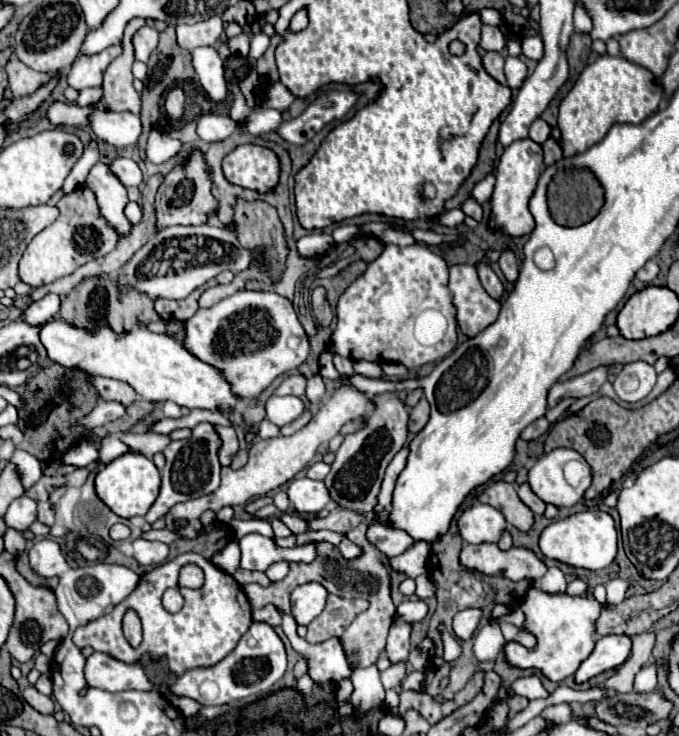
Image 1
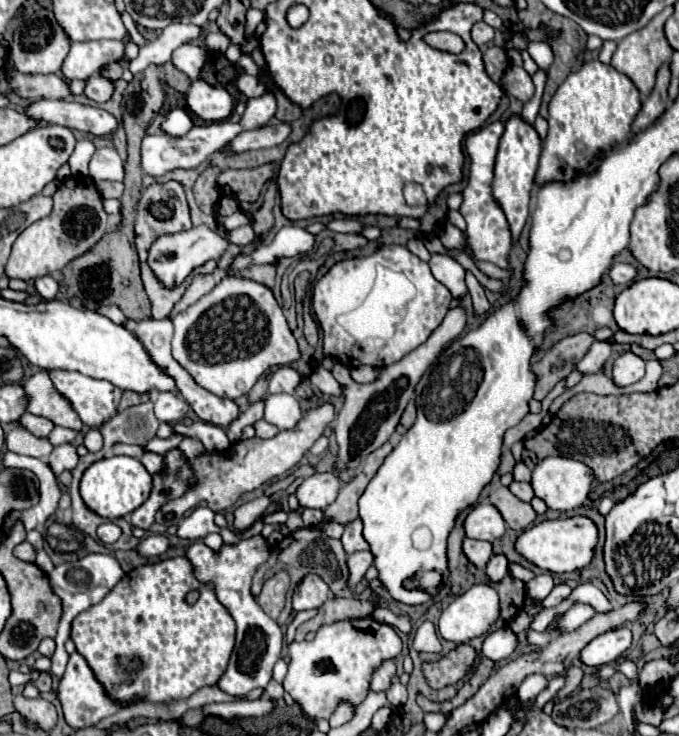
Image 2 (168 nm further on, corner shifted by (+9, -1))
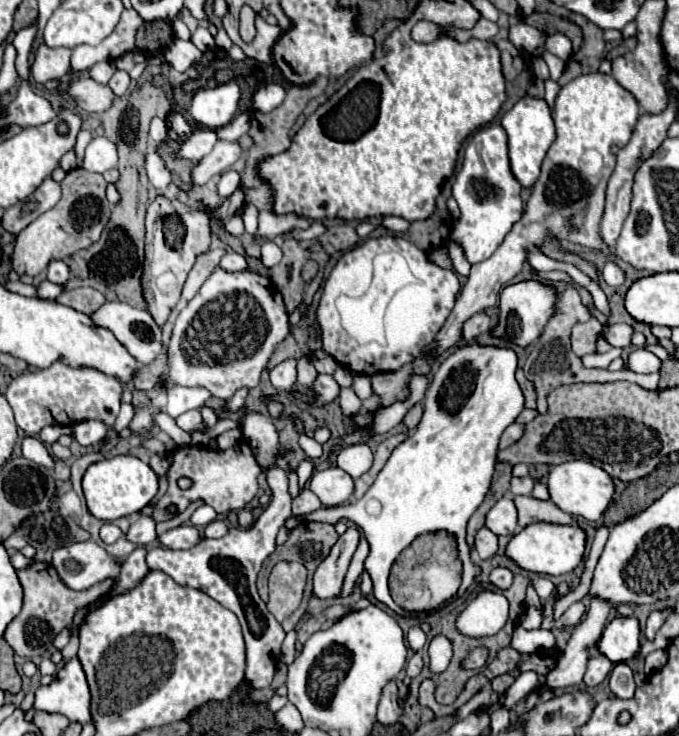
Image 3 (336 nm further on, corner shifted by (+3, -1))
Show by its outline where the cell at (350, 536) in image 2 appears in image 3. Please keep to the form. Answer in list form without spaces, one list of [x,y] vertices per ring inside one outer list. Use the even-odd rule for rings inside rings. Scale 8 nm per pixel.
[[[348,528],[332,546],[330,554],[320,562],[318,570],[314,572],[314,594],[318,598],[332,598],[342,592],[348,562],[352,560],[358,540],[360,532],[356,528]]]

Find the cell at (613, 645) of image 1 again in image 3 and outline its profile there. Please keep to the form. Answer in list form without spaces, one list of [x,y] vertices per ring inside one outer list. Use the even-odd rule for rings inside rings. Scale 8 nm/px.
[[[618,616],[606,624],[598,642],[600,652],[614,664],[630,660],[640,648],[640,624],[638,618]]]

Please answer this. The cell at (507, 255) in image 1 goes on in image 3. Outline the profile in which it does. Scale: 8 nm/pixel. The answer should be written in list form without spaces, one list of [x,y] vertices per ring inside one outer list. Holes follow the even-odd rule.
[[[498,122],[480,128],[464,150],[462,170],[456,174],[452,196],[460,206],[460,220],[452,228],[450,240],[458,242],[470,264],[482,262],[494,254],[502,244],[504,236],[510,232],[512,224],[522,216],[522,186],[514,178],[508,160],[508,138]]]

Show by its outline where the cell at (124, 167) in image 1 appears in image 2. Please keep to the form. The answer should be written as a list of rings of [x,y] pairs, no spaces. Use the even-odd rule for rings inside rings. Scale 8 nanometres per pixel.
[[[98,148],[90,160],[90,178],[92,180],[124,180],[124,162],[114,148]]]

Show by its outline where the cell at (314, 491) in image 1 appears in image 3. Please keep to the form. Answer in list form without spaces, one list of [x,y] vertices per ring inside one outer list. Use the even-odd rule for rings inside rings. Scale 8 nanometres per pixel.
[[[330,466],[312,476],[310,490],[320,498],[322,506],[340,506],[352,498],[354,480],[342,468]]]

